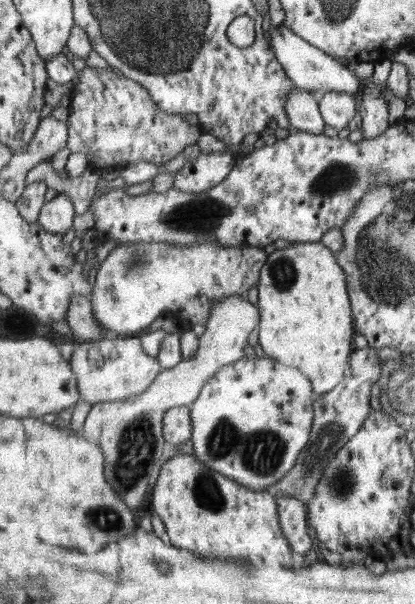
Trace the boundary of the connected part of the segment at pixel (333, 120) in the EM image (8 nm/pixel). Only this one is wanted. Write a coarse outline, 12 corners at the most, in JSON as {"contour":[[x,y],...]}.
{"contour":[[318,95],[325,124],[340,131],[357,113],[354,95]]}

